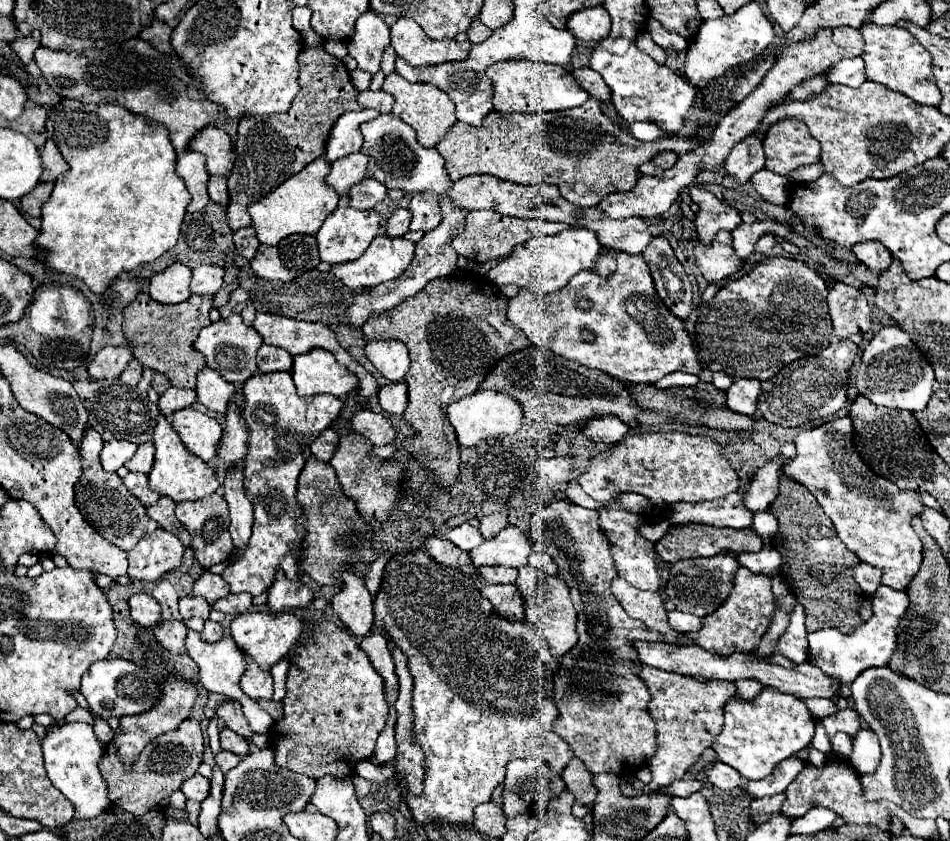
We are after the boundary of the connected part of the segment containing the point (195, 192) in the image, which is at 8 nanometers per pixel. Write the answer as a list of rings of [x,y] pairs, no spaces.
[[[184,152],[178,154],[178,166],[176,172],[180,178],[184,178],[186,188],[192,194],[192,202],[188,204],[188,212],[198,212],[208,204],[208,170],[204,154],[200,152]]]

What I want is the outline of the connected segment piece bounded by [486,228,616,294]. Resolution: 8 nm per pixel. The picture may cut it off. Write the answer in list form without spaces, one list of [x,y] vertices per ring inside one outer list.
[[[570,228],[562,230],[554,236],[534,236],[524,244],[514,246],[512,254],[502,260],[496,268],[492,268],[486,276],[494,284],[518,284],[520,288],[530,288],[538,292],[554,292],[560,290],[574,274],[580,270],[594,270],[598,274],[610,274],[616,268],[616,262],[610,256],[600,256],[600,244],[592,230]]]

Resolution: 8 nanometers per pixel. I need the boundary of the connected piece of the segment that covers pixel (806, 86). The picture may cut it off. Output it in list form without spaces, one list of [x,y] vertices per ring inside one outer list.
[[[826,74],[812,76],[812,78],[804,80],[804,84],[796,86],[796,90],[792,92],[792,98],[790,98],[790,100],[806,100],[806,98],[814,98],[814,96],[818,96],[826,86],[828,86]]]

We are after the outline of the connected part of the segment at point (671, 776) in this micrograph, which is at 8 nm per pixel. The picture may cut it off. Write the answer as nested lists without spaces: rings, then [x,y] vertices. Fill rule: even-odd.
[[[642,666],[640,678],[644,678],[652,696],[648,712],[656,720],[658,750],[652,758],[652,764],[648,764],[654,776],[652,782],[643,784],[634,780],[632,783],[621,785],[621,793],[624,796],[634,796],[632,792],[654,794],[654,790],[658,790],[660,786],[668,786],[676,778],[682,778],[688,772],[688,768],[700,760],[702,752],[714,744],[716,736],[724,726],[724,704],[734,696],[734,682],[702,682],[692,676],[664,672],[654,666]]]

